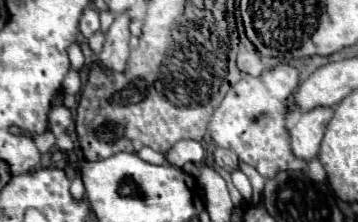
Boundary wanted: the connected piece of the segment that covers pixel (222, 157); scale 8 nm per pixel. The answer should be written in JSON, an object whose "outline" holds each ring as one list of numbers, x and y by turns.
{"outline":[[216,149,214,151,214,161,216,161,216,165,218,167,222,167,222,169,228,169,228,171,234,171,234,169,238,169,238,155,234,153,234,151,230,151,230,149]]}

